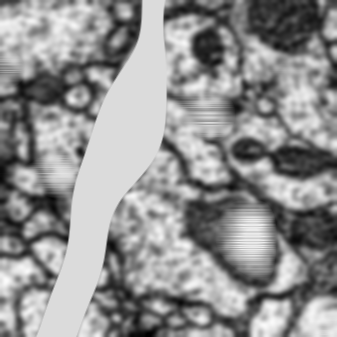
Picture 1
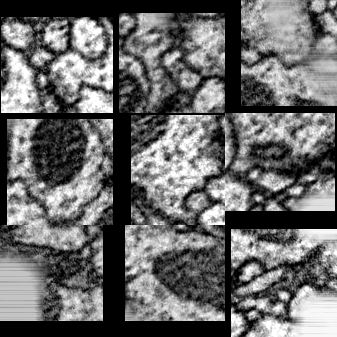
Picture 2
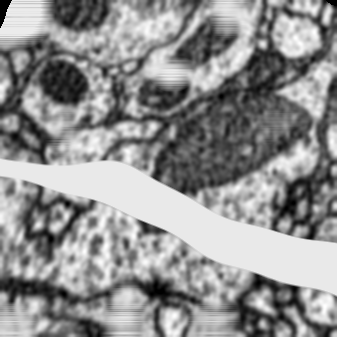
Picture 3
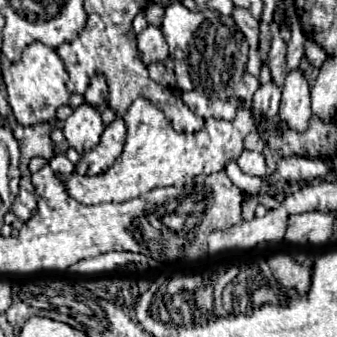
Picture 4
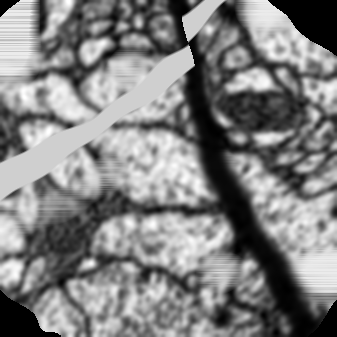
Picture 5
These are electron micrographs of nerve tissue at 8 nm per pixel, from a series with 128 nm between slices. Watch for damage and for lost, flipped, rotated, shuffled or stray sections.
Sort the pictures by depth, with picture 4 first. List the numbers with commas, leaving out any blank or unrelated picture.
4, 5, 1, 3, 2

